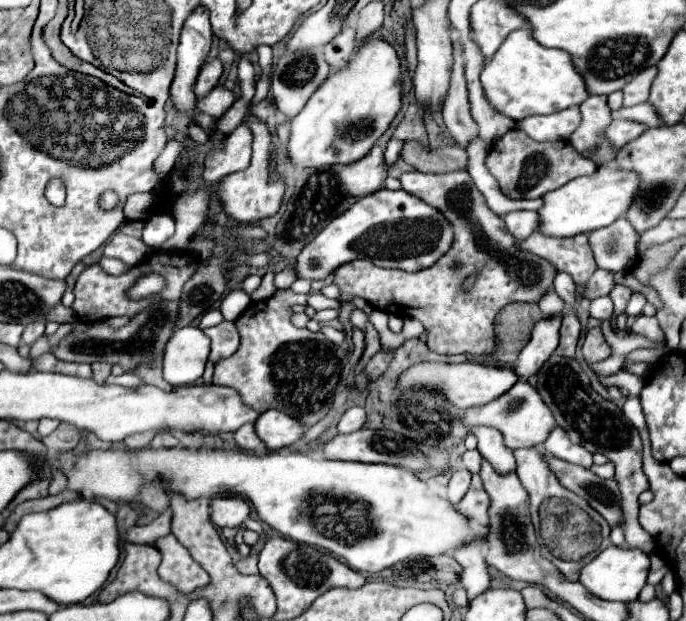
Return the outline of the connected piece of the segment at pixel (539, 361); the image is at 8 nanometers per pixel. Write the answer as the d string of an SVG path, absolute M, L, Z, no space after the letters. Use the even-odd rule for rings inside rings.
M560 316L558 318L548 318L540 320L536 328L532 330L530 342L522 348L514 372L522 378L528 380L530 376L536 376L538 370L544 366L548 356L554 354L558 346L558 328L560 328Z

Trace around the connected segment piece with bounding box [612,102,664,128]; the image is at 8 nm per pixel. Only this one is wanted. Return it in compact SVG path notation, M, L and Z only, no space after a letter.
M650 102L636 104L636 106L632 106L632 108L620 108L620 110L612 112L612 118L636 120L636 122L642 122L642 124L646 124L646 126L650 126L650 128L664 124L664 122L660 120L660 114L656 112L656 108L652 108Z

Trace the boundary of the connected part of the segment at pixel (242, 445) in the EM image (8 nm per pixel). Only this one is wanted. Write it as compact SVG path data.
M244 424L240 430L234 432L234 440L238 444L240 450L254 450L258 444L260 444L260 438L254 434L254 426L252 424Z

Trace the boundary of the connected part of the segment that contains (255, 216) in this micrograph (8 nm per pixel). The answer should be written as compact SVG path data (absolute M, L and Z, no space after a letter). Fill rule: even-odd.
M250 114L250 130L254 136L252 162L245 170L224 176L220 182L220 188L218 188L218 196L222 200L224 214L228 214L230 218L244 222L244 224L256 224L262 218L274 216L280 210L282 196L284 196L284 184L278 180L276 180L276 184L270 182L272 134L270 134L268 126L258 116Z

